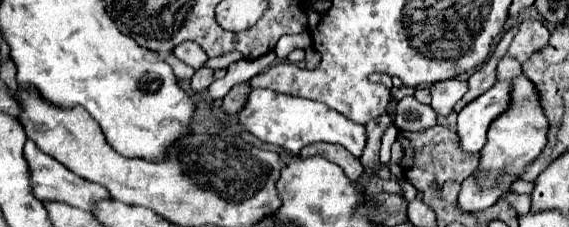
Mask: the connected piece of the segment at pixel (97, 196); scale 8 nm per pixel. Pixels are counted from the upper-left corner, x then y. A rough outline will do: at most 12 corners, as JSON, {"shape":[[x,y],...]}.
{"shape":[[33,141],[25,143],[31,187],[41,201],[83,211],[111,197]]}

